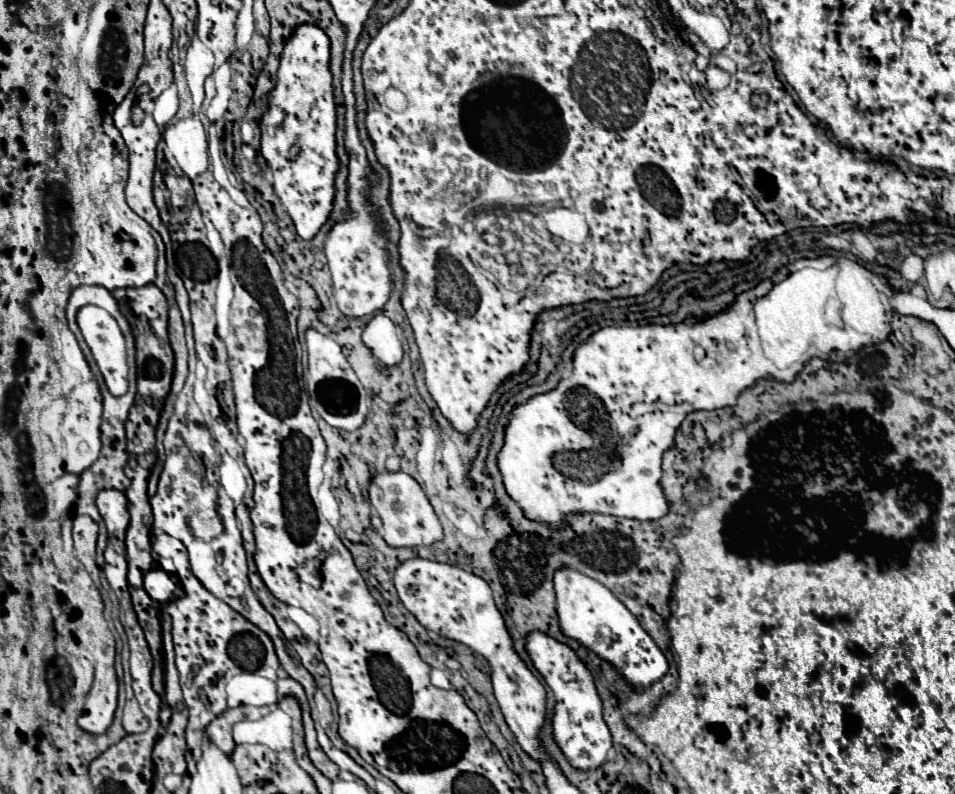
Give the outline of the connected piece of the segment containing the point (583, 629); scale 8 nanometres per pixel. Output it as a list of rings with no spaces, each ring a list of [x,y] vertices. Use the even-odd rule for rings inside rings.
[[[573,567],[557,569],[553,583],[561,631],[567,637],[577,639],[581,645],[613,663],[633,687],[649,687],[669,671],[669,663],[657,643],[639,625],[637,617],[605,585]]]

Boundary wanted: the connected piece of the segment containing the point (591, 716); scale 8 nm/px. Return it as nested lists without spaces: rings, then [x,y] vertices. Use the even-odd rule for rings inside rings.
[[[529,631],[525,639],[525,649],[533,661],[533,667],[543,675],[543,679],[555,693],[557,705],[553,715],[553,735],[569,763],[581,771],[603,765],[607,761],[607,751],[611,749],[613,741],[609,727],[603,721],[603,705],[595,689],[591,671],[569,645],[559,643],[543,631]]]

